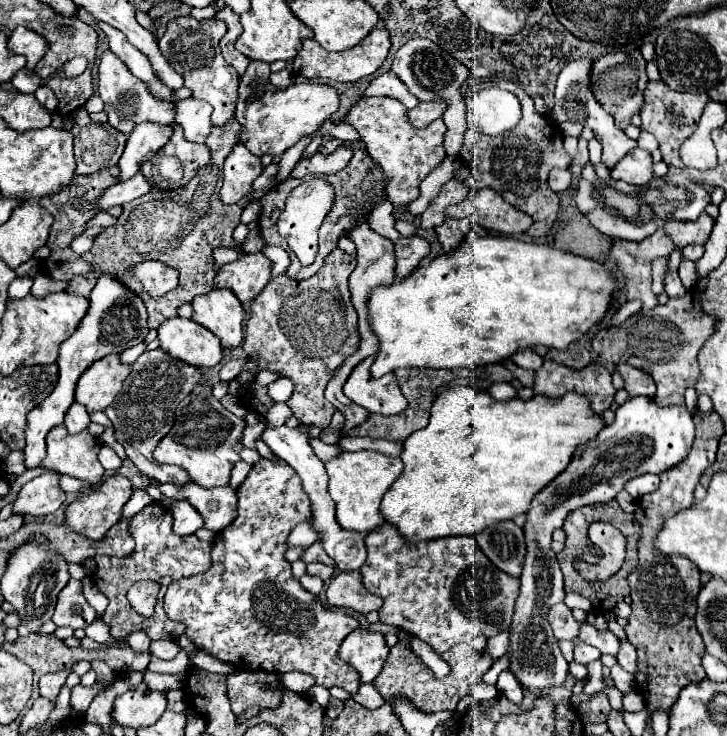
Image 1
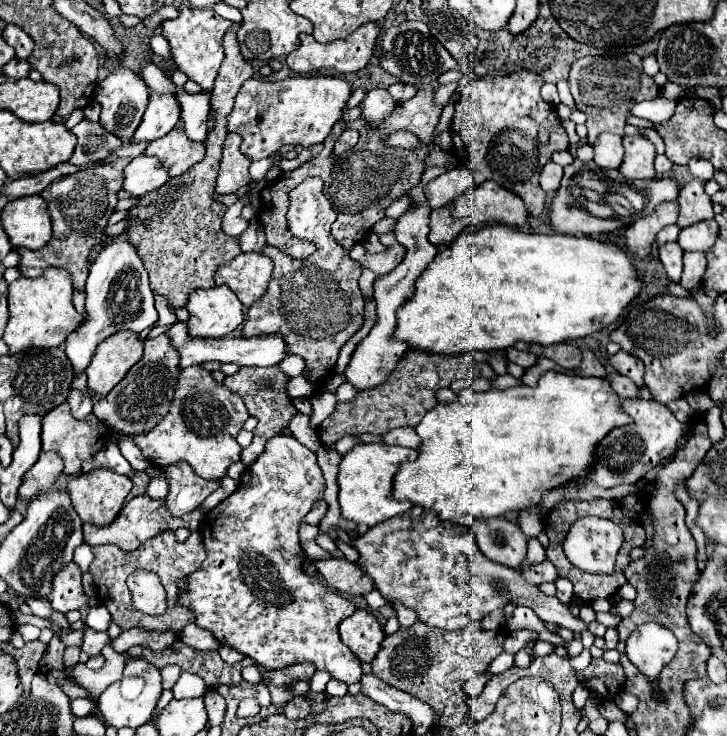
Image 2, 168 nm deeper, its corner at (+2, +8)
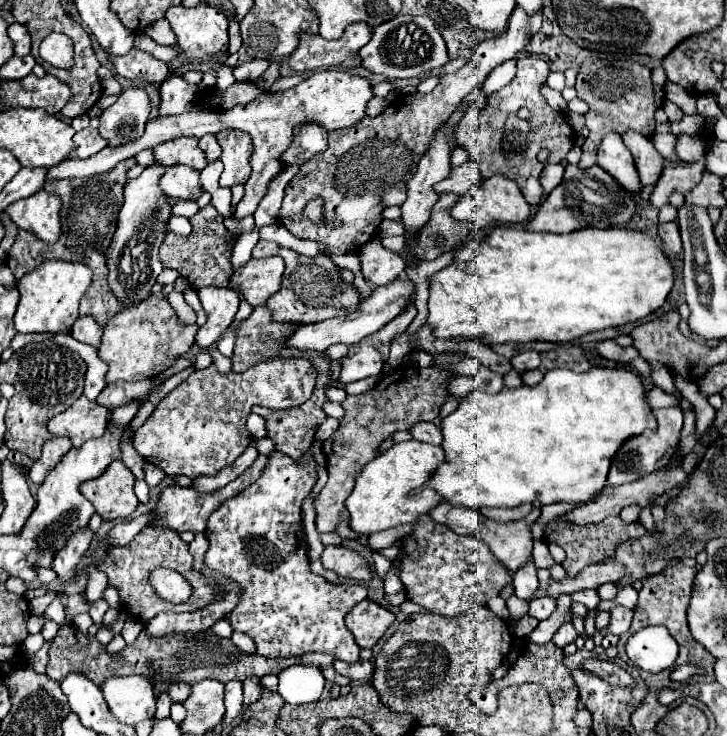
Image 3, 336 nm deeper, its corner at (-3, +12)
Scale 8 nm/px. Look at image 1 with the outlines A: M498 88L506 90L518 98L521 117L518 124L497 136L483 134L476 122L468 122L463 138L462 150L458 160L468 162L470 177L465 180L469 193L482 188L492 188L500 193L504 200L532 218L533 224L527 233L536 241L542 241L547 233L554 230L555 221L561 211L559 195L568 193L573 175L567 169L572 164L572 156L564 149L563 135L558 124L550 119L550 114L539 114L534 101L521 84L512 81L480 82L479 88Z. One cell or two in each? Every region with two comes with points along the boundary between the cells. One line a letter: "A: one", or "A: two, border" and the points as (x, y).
A: two, border (566, 168), (554, 167), (547, 175), (547, 185), (559, 194)

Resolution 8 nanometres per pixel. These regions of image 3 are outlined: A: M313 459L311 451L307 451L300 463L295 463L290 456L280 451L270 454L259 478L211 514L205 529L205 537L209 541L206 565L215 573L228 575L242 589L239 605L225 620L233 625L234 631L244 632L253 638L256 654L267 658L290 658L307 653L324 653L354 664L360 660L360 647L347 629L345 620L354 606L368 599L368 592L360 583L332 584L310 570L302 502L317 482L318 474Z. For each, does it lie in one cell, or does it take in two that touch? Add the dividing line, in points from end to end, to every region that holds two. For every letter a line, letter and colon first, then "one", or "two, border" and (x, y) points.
A: one

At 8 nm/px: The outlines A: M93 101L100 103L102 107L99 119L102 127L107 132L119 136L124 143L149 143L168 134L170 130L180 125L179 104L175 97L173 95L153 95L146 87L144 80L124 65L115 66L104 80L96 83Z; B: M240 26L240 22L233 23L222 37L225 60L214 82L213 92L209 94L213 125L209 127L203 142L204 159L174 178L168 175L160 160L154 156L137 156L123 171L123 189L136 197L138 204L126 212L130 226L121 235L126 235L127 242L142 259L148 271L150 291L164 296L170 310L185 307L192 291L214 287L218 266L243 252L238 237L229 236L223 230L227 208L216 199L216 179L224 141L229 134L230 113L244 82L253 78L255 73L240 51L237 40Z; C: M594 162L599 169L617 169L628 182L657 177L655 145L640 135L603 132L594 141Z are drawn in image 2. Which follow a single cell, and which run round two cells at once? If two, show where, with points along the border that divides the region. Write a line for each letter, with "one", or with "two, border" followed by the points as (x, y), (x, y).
A: two, border (151, 93), (149, 95), (149, 102), (130, 141)
B: two, border (171, 179), (156, 189), (136, 197)
C: two, border (623, 135), (622, 146), (624, 154), (618, 168)

